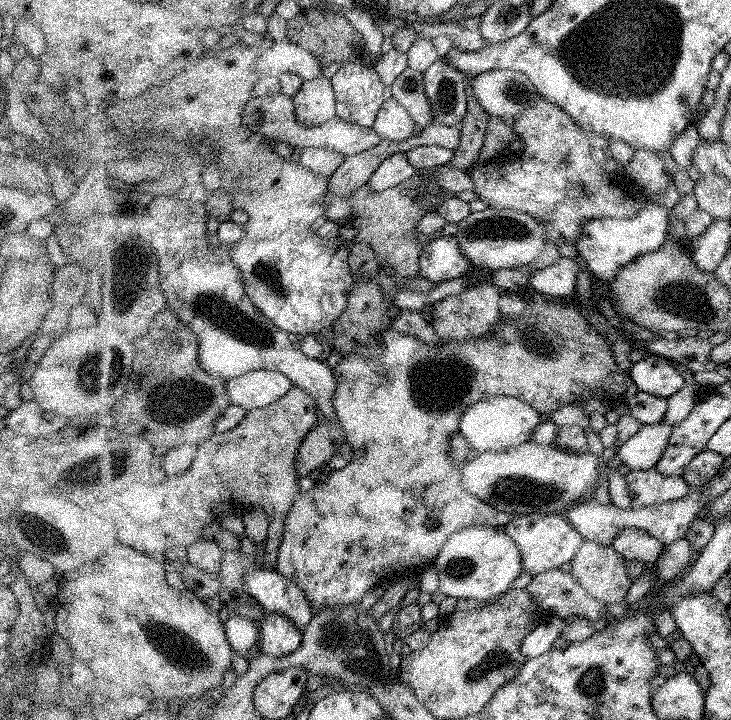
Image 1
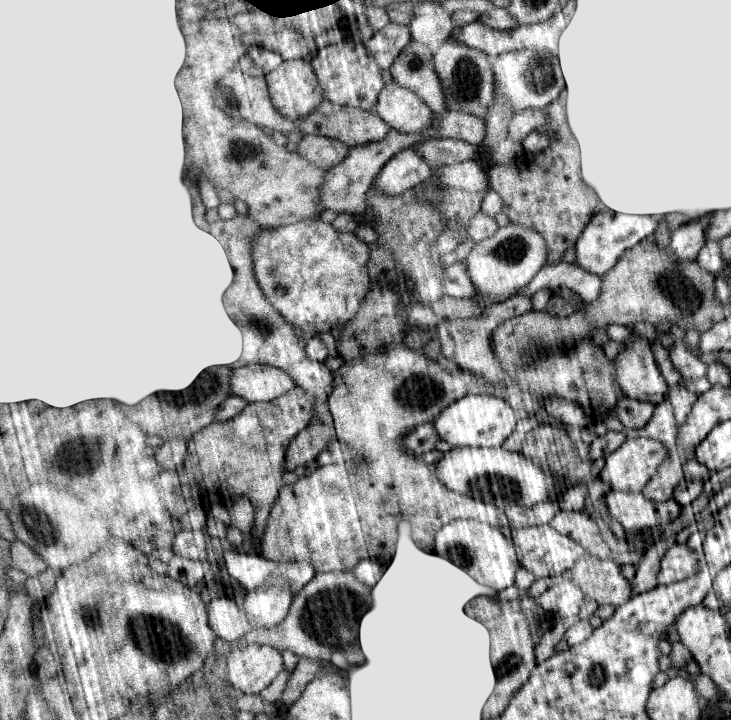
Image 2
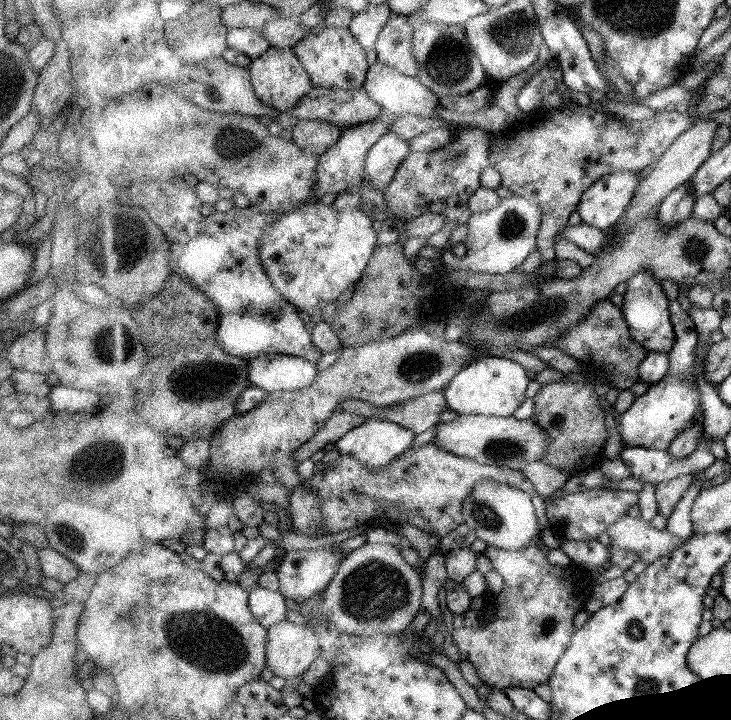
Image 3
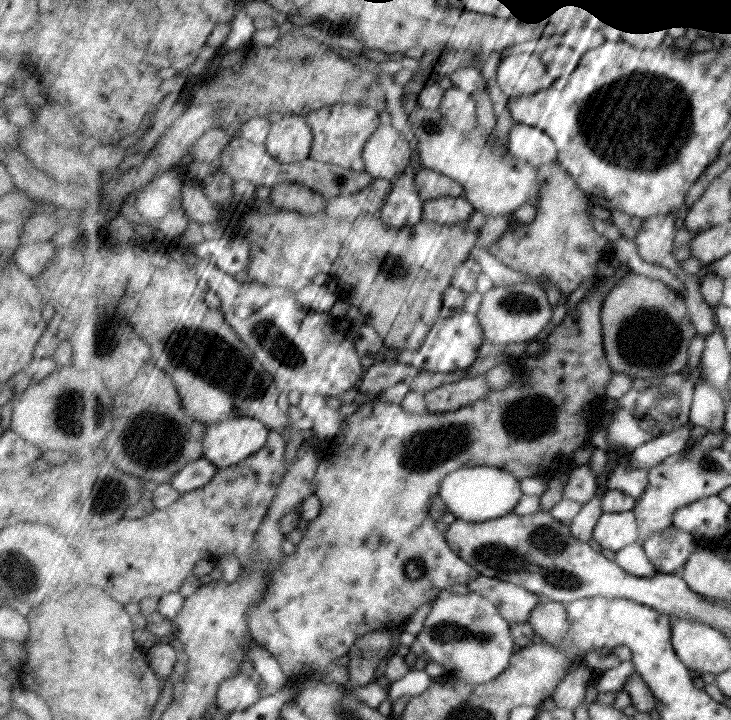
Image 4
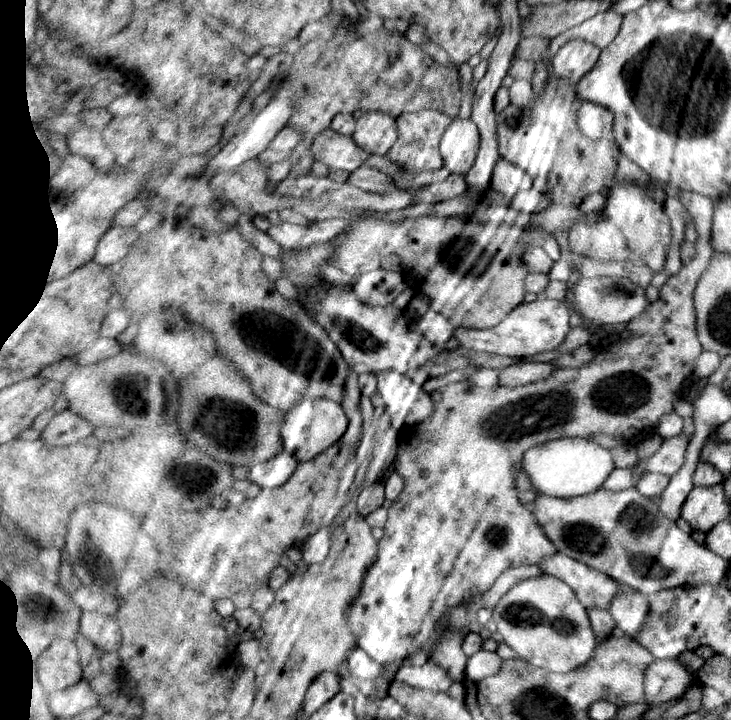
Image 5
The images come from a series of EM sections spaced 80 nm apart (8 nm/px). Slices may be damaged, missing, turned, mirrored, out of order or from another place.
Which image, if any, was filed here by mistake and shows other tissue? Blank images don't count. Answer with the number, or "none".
none

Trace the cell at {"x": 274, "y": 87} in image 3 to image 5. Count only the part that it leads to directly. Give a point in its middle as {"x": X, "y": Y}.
{"x": 376, "y": 132}

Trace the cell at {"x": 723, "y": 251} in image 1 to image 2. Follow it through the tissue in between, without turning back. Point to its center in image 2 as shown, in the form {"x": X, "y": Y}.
{"x": 688, "y": 241}

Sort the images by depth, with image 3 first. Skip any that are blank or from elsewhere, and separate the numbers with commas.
3, 2, 1, 4, 5

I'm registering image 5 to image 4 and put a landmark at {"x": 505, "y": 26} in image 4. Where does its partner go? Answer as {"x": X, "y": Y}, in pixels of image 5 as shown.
{"x": 559, "y": 7}

